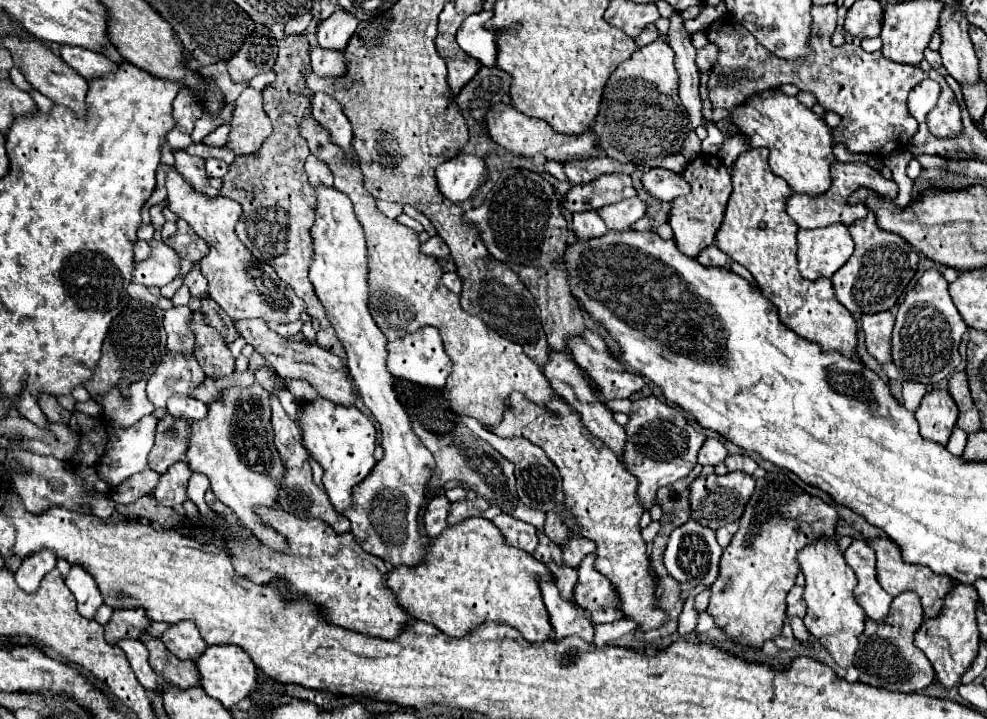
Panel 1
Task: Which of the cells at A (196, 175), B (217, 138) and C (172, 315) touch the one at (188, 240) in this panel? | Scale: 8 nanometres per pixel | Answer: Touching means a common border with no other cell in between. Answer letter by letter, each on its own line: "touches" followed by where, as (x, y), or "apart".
A: apart
B: apart
C: apart

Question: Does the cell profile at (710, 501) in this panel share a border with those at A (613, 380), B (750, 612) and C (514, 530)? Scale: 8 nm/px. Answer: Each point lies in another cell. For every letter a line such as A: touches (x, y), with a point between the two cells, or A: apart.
A: apart
B: touches (747, 501)
C: apart

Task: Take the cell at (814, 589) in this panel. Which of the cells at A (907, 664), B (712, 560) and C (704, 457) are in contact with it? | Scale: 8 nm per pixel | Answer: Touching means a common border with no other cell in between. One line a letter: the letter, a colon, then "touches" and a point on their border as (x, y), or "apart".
A: touches (858, 641)
B: apart
C: apart

